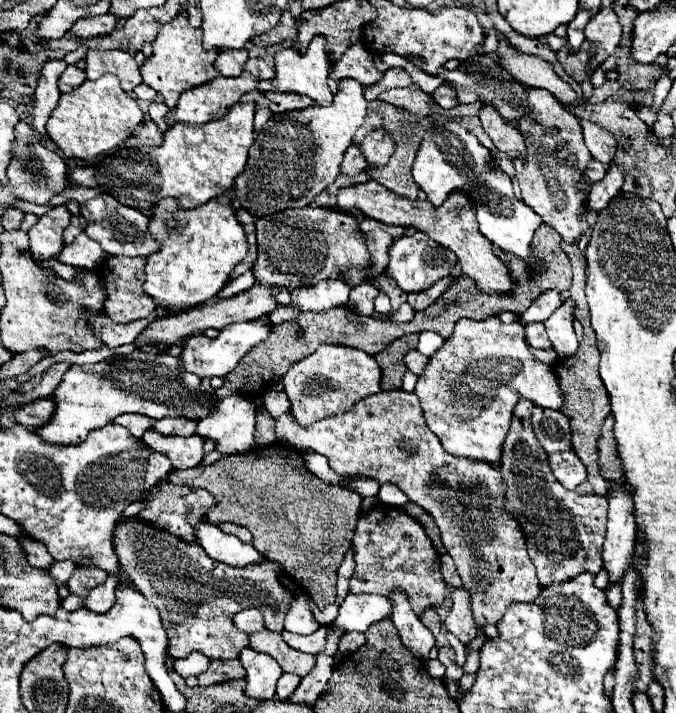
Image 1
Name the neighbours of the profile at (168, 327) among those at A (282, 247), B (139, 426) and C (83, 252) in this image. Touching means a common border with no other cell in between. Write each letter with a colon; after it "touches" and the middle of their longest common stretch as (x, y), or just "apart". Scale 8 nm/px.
A: touches (265, 285)
B: apart
C: apart

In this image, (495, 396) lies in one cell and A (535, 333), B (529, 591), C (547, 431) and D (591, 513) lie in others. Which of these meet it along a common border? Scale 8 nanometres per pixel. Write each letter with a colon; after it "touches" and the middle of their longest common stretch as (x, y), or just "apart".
A: touches (524, 334)
B: touches (439, 440)
C: touches (548, 407)
D: touches (511, 420)

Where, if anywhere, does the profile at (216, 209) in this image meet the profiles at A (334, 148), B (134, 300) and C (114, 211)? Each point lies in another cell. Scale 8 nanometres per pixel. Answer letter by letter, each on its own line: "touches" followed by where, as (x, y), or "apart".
A: touches (232, 199)
B: touches (143, 285)
C: touches (154, 238)

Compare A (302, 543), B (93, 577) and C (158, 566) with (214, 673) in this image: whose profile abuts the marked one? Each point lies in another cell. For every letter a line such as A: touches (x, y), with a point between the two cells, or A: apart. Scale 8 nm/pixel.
A: apart
B: apart
C: touches (224, 659)

